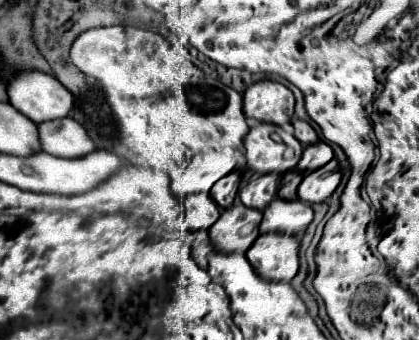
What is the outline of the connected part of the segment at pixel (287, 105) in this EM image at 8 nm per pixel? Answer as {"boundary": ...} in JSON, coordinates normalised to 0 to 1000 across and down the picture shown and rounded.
{"boundary":[[[613,238],[589,256],[580,279],[580,321],[589,344],[613,356],[685,368],[699,344],[699,268],[661,238]]]}

